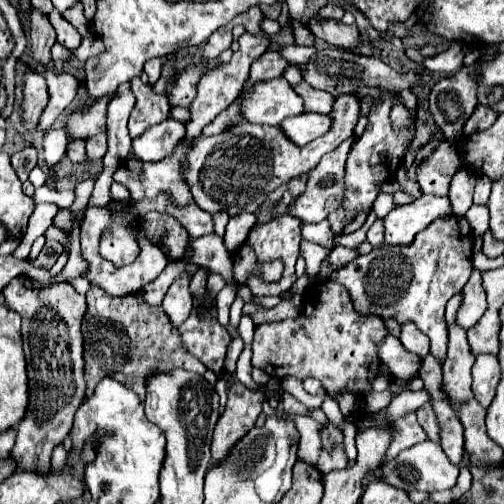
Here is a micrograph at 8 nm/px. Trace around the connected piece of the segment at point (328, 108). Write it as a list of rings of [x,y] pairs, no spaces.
[[[300,82],[298,86],[294,86],[296,92],[300,92],[300,96],[306,102],[308,112],[318,112],[318,114],[330,114],[336,102],[336,96],[332,96],[330,92],[320,92],[314,90],[308,82]]]

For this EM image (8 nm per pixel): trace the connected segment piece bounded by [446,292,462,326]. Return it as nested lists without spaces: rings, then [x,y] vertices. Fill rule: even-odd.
[[[462,292],[456,294],[450,302],[448,302],[448,306],[446,306],[446,324],[450,326],[452,322],[455,321],[456,318],[456,308],[460,306],[462,302]]]

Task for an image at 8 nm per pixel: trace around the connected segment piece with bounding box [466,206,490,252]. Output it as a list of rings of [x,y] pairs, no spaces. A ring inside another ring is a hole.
[[[472,206],[466,212],[466,218],[470,220],[474,232],[474,252],[478,252],[482,248],[482,234],[488,230],[488,220],[490,220],[488,206]]]

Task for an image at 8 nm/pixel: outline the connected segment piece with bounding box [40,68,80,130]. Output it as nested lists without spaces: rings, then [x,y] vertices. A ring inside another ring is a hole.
[[[52,68],[46,70],[46,82],[48,82],[50,100],[48,100],[48,106],[44,108],[44,112],[40,116],[40,128],[42,130],[46,130],[62,114],[62,110],[76,98],[78,88],[80,88],[78,78],[74,78],[68,72],[54,74]]]

